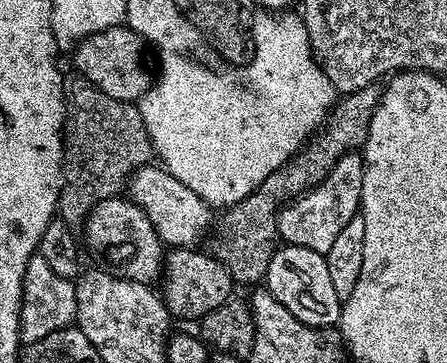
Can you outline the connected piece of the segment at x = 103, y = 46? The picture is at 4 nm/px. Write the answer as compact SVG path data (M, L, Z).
M126 25L110 27L101 33L93 33L73 48L75 55L74 70L84 75L101 93L109 93L109 97L117 97L117 101L135 103L143 98L143 94L151 88L153 75L147 72L147 63L143 60L145 41L137 32Z

